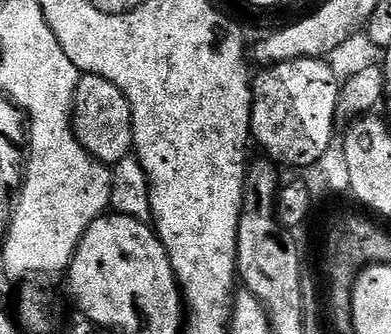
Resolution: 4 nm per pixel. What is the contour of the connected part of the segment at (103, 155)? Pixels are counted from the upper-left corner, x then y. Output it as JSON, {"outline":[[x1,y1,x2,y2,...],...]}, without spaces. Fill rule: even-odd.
{"outline":[[83,75,76,86,74,95,74,133,88,150,88,154,100,163,113,166,131,155,134,147,134,135,132,134,132,114,130,104,124,98,124,94,108,78]]}

